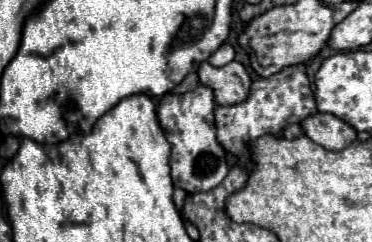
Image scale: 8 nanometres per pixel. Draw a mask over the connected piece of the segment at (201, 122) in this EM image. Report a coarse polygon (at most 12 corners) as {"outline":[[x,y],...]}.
{"outline":[[213,90],[166,94],[159,125],[173,186],[217,188],[229,172]]}

